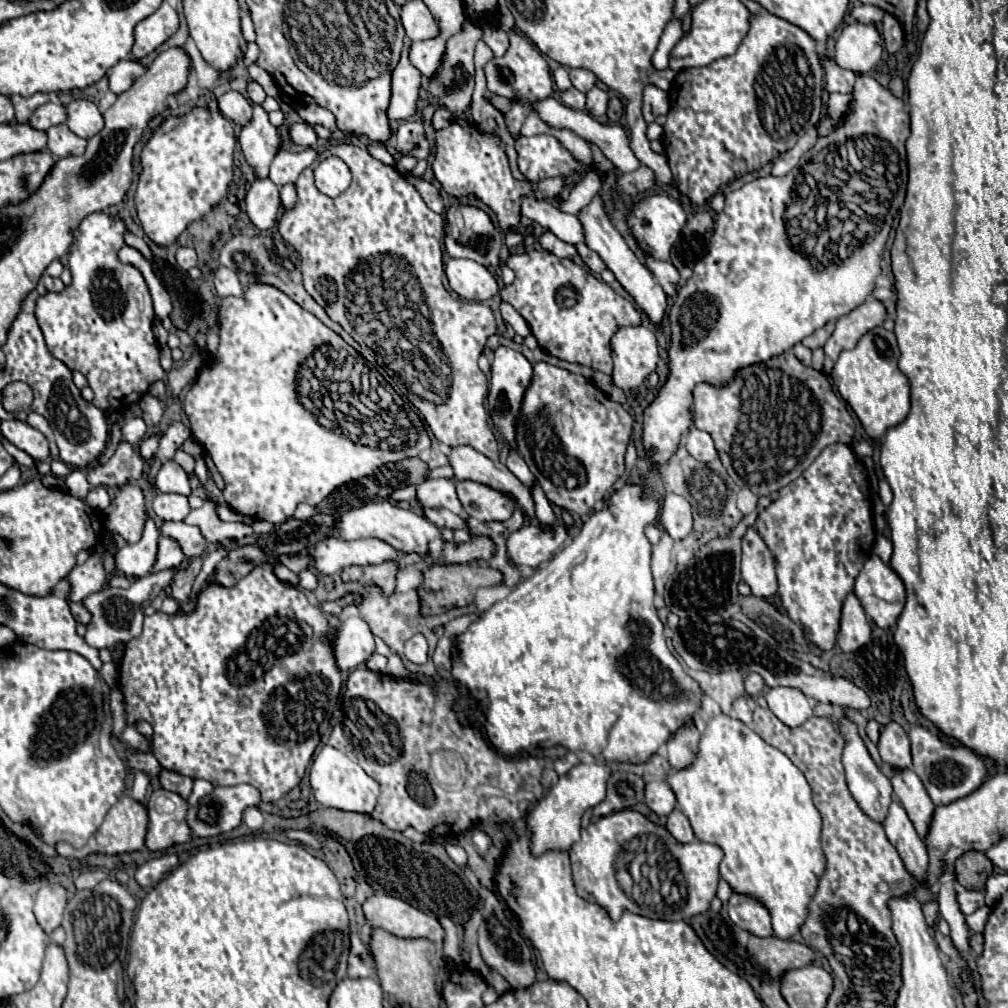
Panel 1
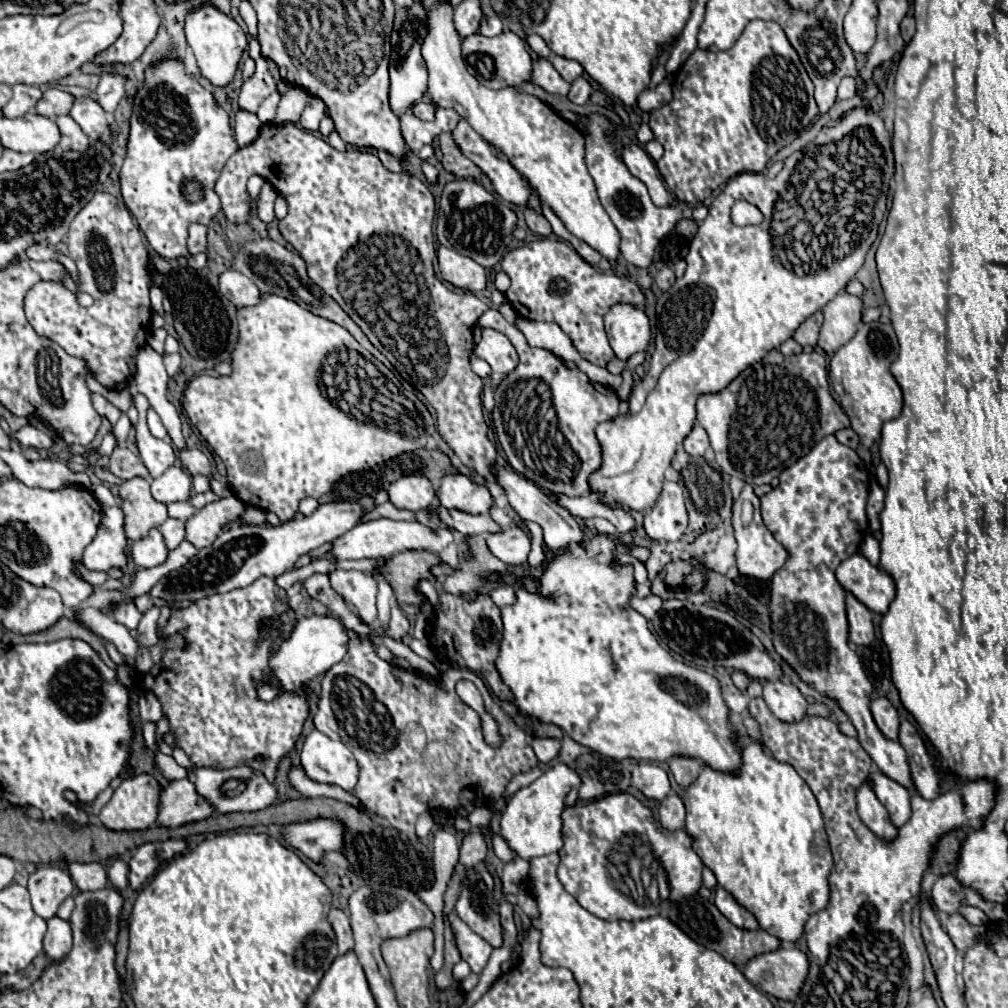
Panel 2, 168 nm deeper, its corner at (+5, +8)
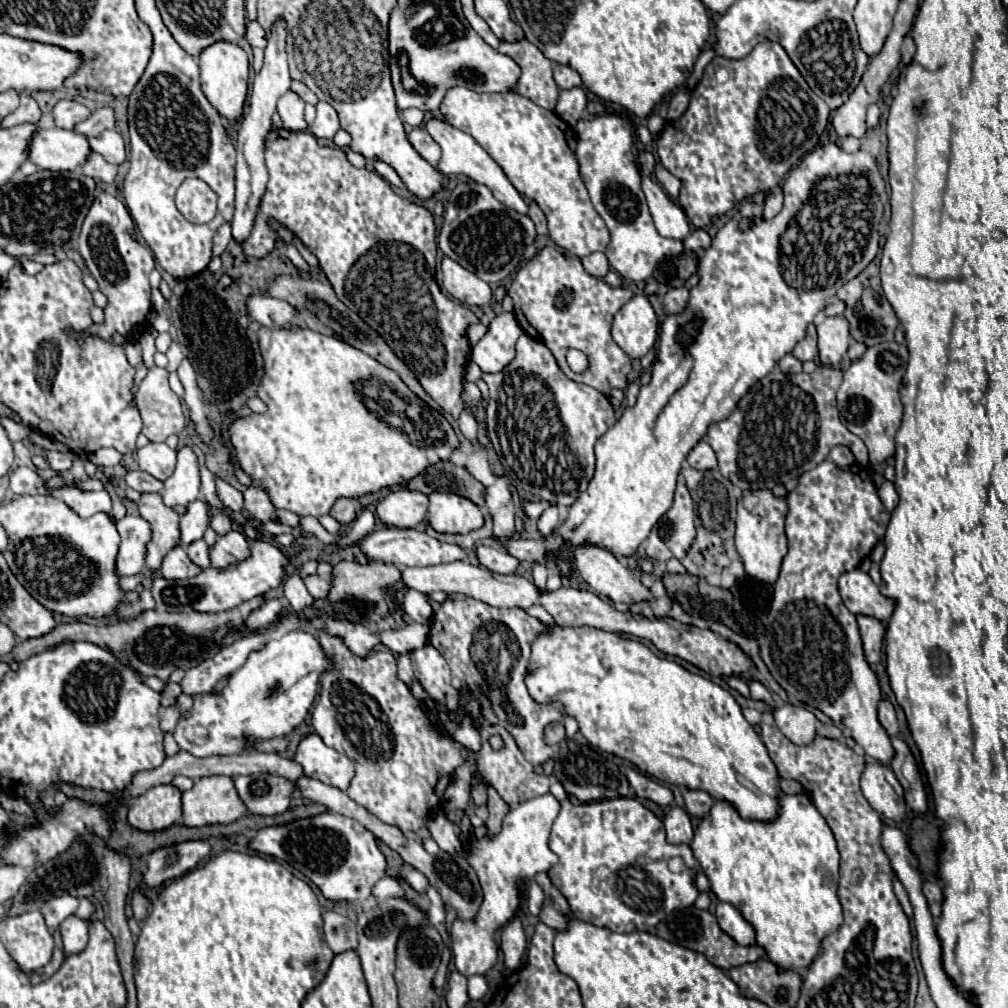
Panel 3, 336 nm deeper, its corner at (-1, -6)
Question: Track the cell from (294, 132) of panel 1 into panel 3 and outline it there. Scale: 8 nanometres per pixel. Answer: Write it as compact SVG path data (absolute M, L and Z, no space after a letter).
M319 102L317 104L317 118L309 126L309 130L315 138L323 138L323 140L333 138L333 134L339 130L339 118L337 118L335 108L327 102Z

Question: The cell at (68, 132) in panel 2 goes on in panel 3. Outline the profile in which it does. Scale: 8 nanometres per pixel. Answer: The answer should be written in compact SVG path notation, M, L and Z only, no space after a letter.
M91 152L85 160L85 164L81 166L83 174L95 178L95 180L103 180L103 182L113 182L117 176L117 166L109 164L101 154Z

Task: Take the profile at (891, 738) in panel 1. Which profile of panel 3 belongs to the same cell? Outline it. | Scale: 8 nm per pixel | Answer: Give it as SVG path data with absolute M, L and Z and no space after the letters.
M881 700L879 702L879 722L881 726L887 730L887 734L893 738L899 734L899 724L897 724L897 716L895 716L895 708L891 702Z

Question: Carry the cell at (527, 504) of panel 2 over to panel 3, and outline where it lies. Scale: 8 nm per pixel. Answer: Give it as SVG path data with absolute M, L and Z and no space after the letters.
M581 544L575 548L575 556L571 558L571 564L575 566L575 570L579 572L579 576L601 596L611 598L615 604L617 602L641 602L651 598L651 592L639 582L639 578L627 570L625 566L621 566L621 562L605 548L595 546L595 544Z

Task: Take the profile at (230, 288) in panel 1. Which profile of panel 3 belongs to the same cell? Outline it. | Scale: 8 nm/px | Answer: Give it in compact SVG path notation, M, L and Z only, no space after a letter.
M251 294L247 298L247 312L249 316L259 322L261 326L291 326L297 322L295 318L295 308L287 306L287 302L279 302L279 298L271 296L261 296L261 294Z

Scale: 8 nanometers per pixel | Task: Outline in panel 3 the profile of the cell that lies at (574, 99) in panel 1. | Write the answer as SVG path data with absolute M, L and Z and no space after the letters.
M501 42L497 48L501 54L515 58L521 66L521 78L515 92L533 100L537 106L555 110L559 100L559 88L553 80L553 62L547 60L531 42Z

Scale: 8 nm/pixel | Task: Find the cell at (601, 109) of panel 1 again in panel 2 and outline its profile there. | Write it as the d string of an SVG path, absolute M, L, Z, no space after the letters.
M579 76L577 80L571 82L571 88L567 92L567 98L573 104L585 104L589 100L589 96L591 96L591 86L589 86L589 82L583 76Z

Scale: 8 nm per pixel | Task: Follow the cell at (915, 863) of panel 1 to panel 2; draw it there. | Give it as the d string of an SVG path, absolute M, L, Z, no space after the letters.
M871 772L867 780L869 780L869 784L873 784L873 792L881 800L881 804L887 808L893 824L897 828L901 828L911 816L909 790L905 786L901 786L899 782L891 780L889 776L885 776L883 772Z

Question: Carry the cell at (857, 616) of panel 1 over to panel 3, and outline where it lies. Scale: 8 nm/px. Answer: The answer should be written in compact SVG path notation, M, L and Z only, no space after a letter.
M857 616L857 624L861 630L861 640L863 640L863 650L867 662L877 664L881 660L883 652L883 636L885 636L885 626L877 618L871 616Z

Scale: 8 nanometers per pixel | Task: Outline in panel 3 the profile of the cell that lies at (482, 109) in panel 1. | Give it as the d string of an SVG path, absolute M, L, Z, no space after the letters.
M593 252L585 258L581 258L581 262L583 262L585 270L595 278L605 278L605 274L609 270L609 262L607 262L607 256L603 252Z

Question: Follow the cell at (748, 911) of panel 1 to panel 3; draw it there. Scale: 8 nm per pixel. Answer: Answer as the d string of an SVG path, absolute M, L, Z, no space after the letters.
M721 902L721 904L717 904L715 916L717 916L717 922L719 922L721 930L727 932L735 942L739 942L741 946L755 944L753 926L743 918L743 914L735 906Z

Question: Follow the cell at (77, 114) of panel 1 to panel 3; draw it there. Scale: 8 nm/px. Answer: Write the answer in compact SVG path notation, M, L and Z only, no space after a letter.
M105 130L99 136L85 136L91 150L99 152L107 162L111 164L121 164L125 160L125 144L119 132L115 130Z

